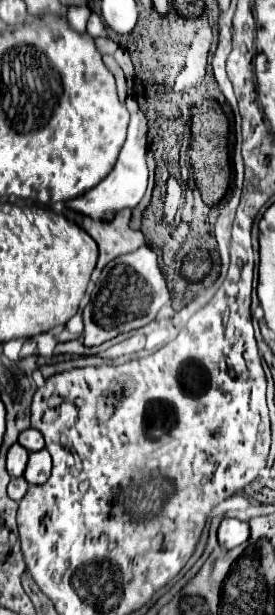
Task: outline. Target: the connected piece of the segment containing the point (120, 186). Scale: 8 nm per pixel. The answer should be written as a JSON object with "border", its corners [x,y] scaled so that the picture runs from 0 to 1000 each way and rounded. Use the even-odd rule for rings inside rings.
{"border":[[[462,161],[462,177],[476,184],[476,200],[469,200],[469,216],[462,216],[462,229],[440,242],[440,252],[411,272],[411,278],[331,311],[316,311],[295,320],[273,320],[258,327],[244,327],[236,333],[280,346],[302,346],[345,359],[411,359],[411,353],[440,343],[440,340],[484,340],[505,333],[505,327],[527,317],[535,307],[535,265],[527,265],[527,249],[535,249],[535,197],[527,187],[513,184],[505,171],[491,161]]]}

